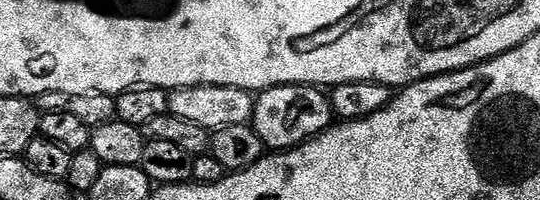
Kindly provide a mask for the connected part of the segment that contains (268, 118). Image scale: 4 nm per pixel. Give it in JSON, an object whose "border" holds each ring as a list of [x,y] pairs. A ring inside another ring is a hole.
{"border":[[[284,84],[256,93],[251,126],[255,134],[259,134],[259,138],[265,143],[266,149],[284,150],[306,144],[320,132],[326,132],[334,120],[329,97],[320,87],[307,84]]]}

